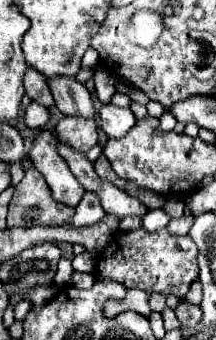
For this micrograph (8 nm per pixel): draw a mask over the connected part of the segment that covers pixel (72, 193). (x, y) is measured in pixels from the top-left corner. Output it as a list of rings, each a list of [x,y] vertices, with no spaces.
[[[40,131],[32,143],[30,161],[44,175],[48,187],[54,193],[54,199],[68,207],[76,207],[80,203],[80,197],[84,197],[84,189],[76,181],[76,177],[72,177],[72,171],[68,169],[64,157],[56,153],[56,141],[58,139],[54,133]]]

